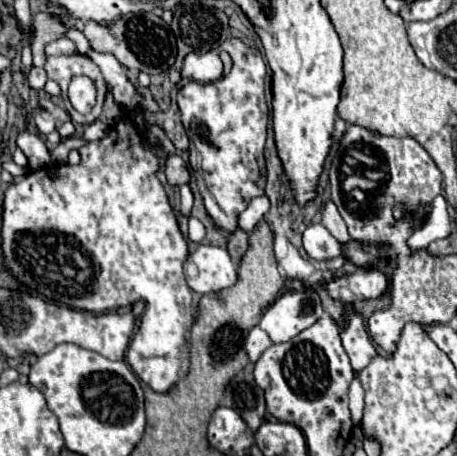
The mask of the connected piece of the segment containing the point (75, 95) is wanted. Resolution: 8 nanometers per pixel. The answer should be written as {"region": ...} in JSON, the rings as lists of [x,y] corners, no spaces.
{"region":[[[74,76],[74,80],[68,86],[68,98],[78,112],[88,114],[96,104],[94,82],[88,76]]]}

